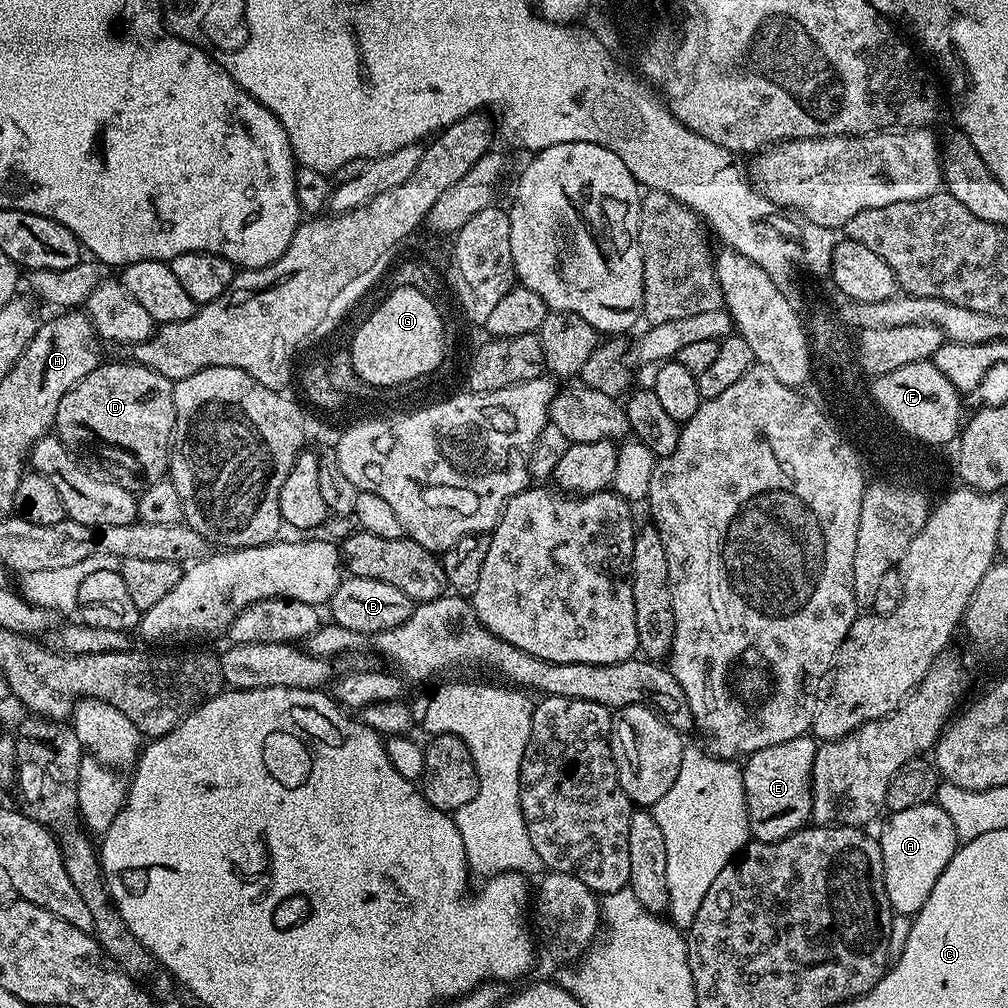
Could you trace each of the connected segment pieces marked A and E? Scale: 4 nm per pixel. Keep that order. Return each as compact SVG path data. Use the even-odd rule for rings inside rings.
M935 802L894 812L887 818L881 832L878 832L887 900L897 915L913 916L925 905L960 841L950 816Z
M811 735L790 738L790 742L778 742L778 746L766 746L751 753L743 761L744 793L748 811L748 831L753 841L778 842L790 834L800 831L812 818L812 767L818 747Z

